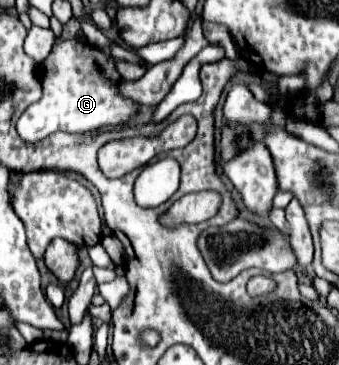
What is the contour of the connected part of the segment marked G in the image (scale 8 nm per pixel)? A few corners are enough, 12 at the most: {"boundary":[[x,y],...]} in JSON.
{"boundary":[[79,38],[53,46],[43,98],[17,122],[35,144],[53,132],[127,124],[111,56]]}

